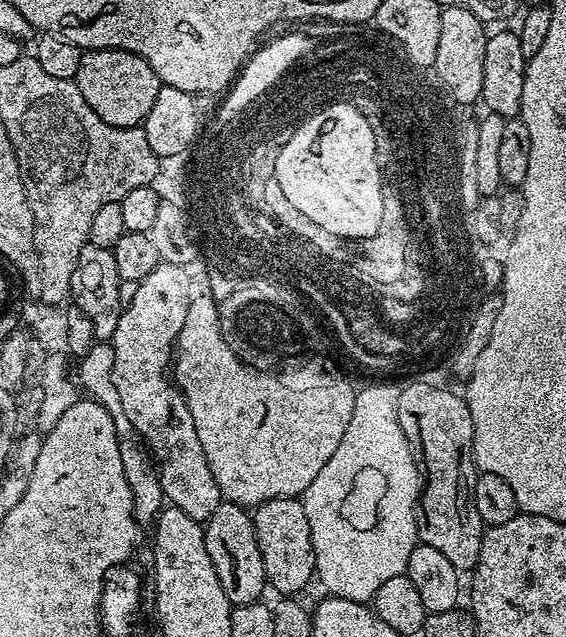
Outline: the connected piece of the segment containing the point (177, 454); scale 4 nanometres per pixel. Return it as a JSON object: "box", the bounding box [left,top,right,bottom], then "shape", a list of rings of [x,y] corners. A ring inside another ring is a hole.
{"box":[110,263,221,523],"shape":[[[162,263],[146,275],[135,286],[132,298],[127,298],[123,306],[118,327],[114,327],[114,335],[110,342],[114,349],[113,381],[122,401],[122,408],[132,424],[132,432],[148,447],[155,458],[159,470],[161,489],[168,505],[178,507],[178,511],[186,511],[190,519],[206,523],[214,511],[218,511],[221,503],[220,488],[214,483],[214,475],[210,471],[210,463],[206,463],[206,451],[202,451],[202,443],[198,440],[198,430],[194,427],[194,419],[190,415],[190,407],[184,402],[184,395],[174,384],[170,376],[170,362],[174,357],[174,346],[182,331],[182,323],[186,323],[186,311],[190,311],[190,303],[194,296],[192,277],[189,270],[174,263]]]}

